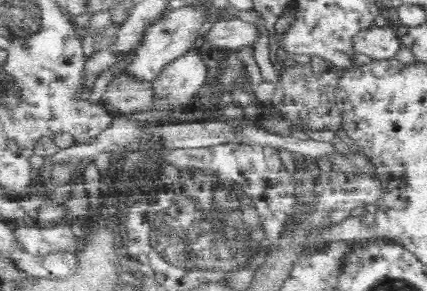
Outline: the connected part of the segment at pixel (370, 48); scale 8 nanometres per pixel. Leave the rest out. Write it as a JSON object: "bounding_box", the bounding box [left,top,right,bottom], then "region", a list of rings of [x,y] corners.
{"bounding_box":[354,24,402,60],"region":[[[391,24],[382,27],[374,26],[354,39],[356,53],[364,54],[373,60],[388,60],[396,58],[402,48],[401,40],[392,29]]]}

